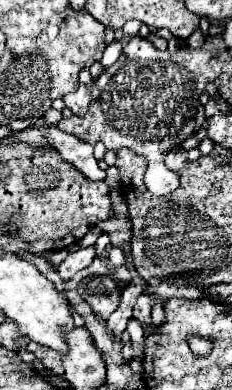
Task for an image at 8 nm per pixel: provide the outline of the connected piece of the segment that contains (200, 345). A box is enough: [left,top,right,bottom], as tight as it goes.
[189,338,211,356]

